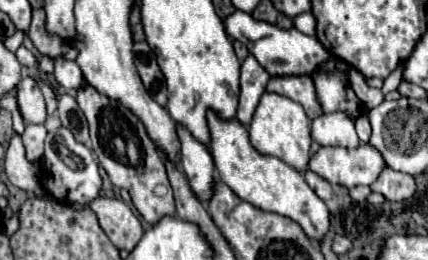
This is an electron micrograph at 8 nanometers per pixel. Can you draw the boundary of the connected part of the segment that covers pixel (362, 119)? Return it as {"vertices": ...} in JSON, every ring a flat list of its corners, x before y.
{"vertices":[[362,113,358,119,356,119,356,131,358,131,358,137,362,143,368,143,370,139,370,121,368,121,368,113]]}

